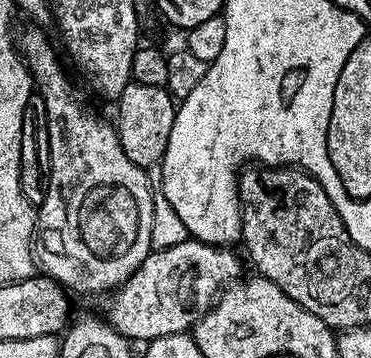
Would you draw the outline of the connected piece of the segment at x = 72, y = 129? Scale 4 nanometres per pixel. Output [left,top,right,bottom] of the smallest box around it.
[19,26,154,296]

